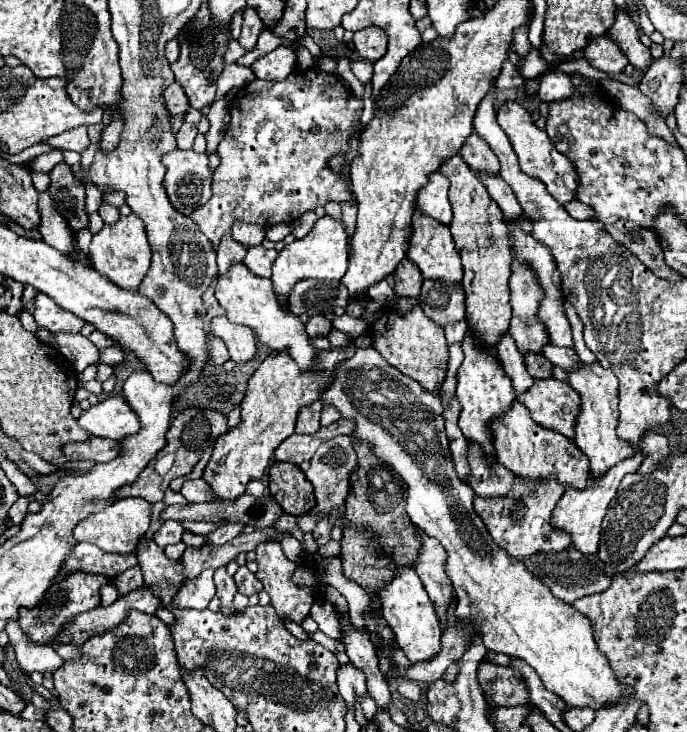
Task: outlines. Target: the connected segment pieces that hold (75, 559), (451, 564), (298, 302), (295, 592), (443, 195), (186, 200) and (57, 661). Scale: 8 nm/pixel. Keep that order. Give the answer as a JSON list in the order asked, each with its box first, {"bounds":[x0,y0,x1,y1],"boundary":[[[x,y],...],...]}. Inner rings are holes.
[{"bounds":[60,544,136,578],"boundary":[[[78,544],[72,548],[68,560],[62,564],[60,574],[86,570],[86,572],[96,572],[96,574],[116,578],[118,574],[122,574],[130,566],[136,566],[132,552],[130,554],[106,554],[98,546]]]},{"bounds":[320,348,634,712],"boundary":[[[356,348],[352,358],[336,366],[330,386],[320,392],[320,402],[324,406],[334,406],[342,414],[342,418],[352,420],[352,436],[360,442],[372,444],[374,456],[390,464],[406,482],[406,512],[410,520],[418,528],[428,532],[428,536],[434,536],[446,550],[446,574],[452,580],[458,598],[456,618],[476,624],[484,636],[484,644],[488,650],[526,660],[542,678],[544,686],[560,696],[568,708],[592,708],[594,712],[598,712],[600,708],[616,706],[622,700],[630,700],[634,696],[634,688],[622,684],[616,678],[608,658],[598,650],[590,620],[586,620],[586,616],[582,616],[576,608],[556,598],[540,580],[536,580],[536,576],[532,576],[524,568],[522,562],[514,560],[492,540],[490,532],[486,532],[482,518],[472,508],[474,490],[456,474],[450,454],[450,442],[444,430],[444,406],[438,396],[432,396],[420,382],[390,366],[378,352],[374,352],[374,348]]]},{"bounds":[288,278,342,316],"boundary":[[[316,278],[298,280],[288,298],[290,312],[294,316],[332,314],[334,308],[338,308],[336,306],[338,300],[334,300],[334,298],[338,296],[340,286],[342,284],[334,282],[334,280],[316,280]]]},{"bounds":[256,540,318,624],"boundary":[[[268,540],[264,544],[258,544],[256,548],[256,562],[258,562],[258,580],[264,584],[264,590],[268,592],[270,596],[270,604],[274,606],[276,614],[282,618],[282,620],[292,620],[296,624],[302,624],[308,616],[310,616],[310,608],[312,604],[316,602],[316,596],[318,596],[318,590],[312,588],[312,586],[298,586],[292,582],[292,576],[298,568],[308,568],[312,570],[306,562],[292,562],[284,556],[282,548],[278,542],[274,540]]]},{"bounds":[416,172,452,224],"boundary":[[[434,172],[430,174],[430,182],[418,192],[418,198],[416,198],[416,208],[438,220],[440,224],[450,224],[452,220],[452,204],[448,200],[448,180],[446,176],[442,176],[440,172]]]},{"bounds":[164,148,212,214],"boundary":[[[174,148],[172,152],[168,152],[164,156],[164,166],[166,166],[164,186],[166,186],[170,202],[174,204],[174,208],[178,212],[190,214],[210,200],[210,196],[212,196],[212,190],[210,190],[212,188],[212,170],[208,166],[208,154],[206,152],[198,154],[194,150]]]},{"bounds":[6,620,64,674],"boundary":[[[8,620],[6,622],[6,632],[10,638],[10,644],[16,650],[16,660],[20,668],[30,674],[30,672],[56,672],[58,668],[64,666],[64,660],[56,654],[52,646],[38,646],[28,640],[24,630],[18,626],[18,622]]]}]

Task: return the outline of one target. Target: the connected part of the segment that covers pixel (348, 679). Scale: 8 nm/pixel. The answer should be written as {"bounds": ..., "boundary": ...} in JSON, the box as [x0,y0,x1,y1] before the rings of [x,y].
{"bounds":[336,664,366,710],"boundary":[[[352,664],[340,666],[336,684],[348,710],[354,710],[362,704],[362,698],[366,696],[366,682],[362,680],[362,672],[358,672]]]}

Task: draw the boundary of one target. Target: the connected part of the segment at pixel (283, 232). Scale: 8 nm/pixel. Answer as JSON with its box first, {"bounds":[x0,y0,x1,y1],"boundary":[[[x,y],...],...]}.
{"bounds":[266,224,292,240],"boundary":[[[278,224],[278,226],[274,226],[274,228],[268,228],[266,230],[266,236],[270,238],[270,240],[284,240],[288,234],[292,232],[292,228],[290,226],[286,226],[286,224]]]}

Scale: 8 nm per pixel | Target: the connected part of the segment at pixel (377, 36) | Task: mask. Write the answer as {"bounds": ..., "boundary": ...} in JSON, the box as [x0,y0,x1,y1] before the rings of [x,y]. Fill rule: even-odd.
{"bounds":[354,26,388,62],"boundary":[[[370,26],[354,32],[354,46],[358,54],[368,62],[376,62],[378,58],[382,58],[386,54],[386,44],[388,44],[388,36],[378,26]]]}

